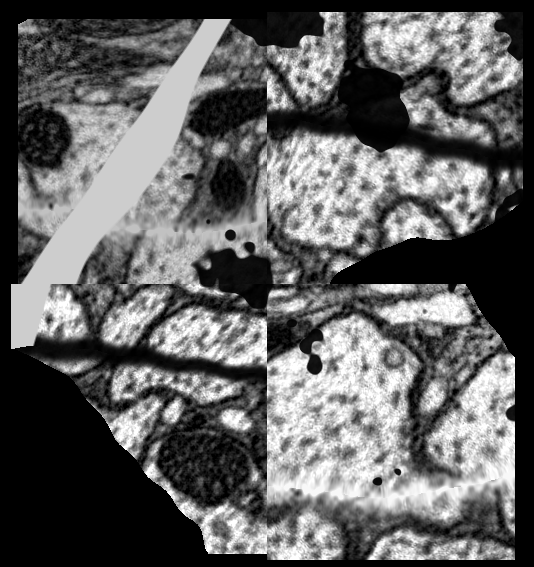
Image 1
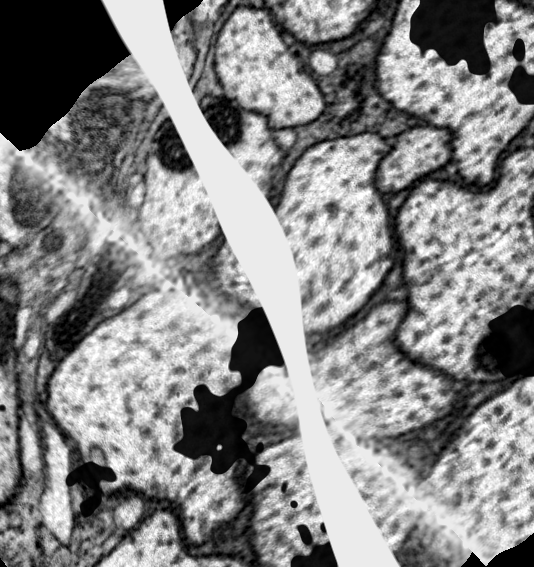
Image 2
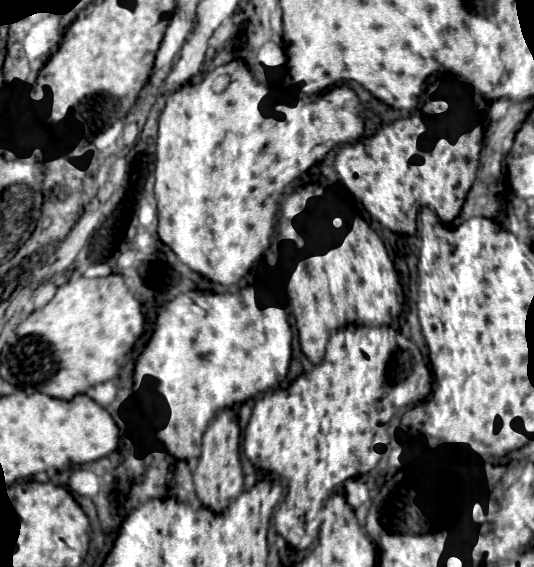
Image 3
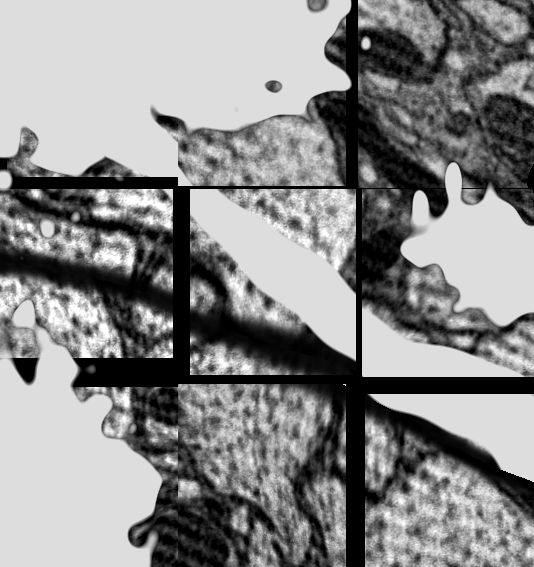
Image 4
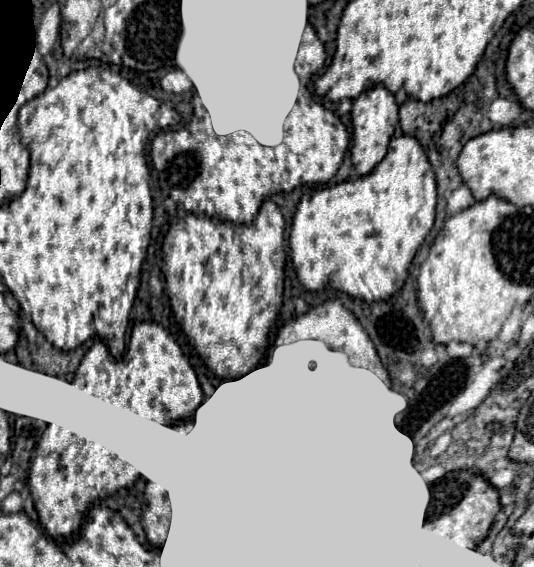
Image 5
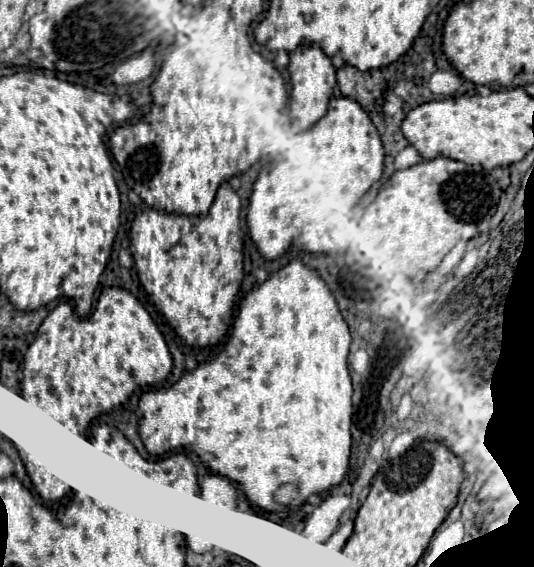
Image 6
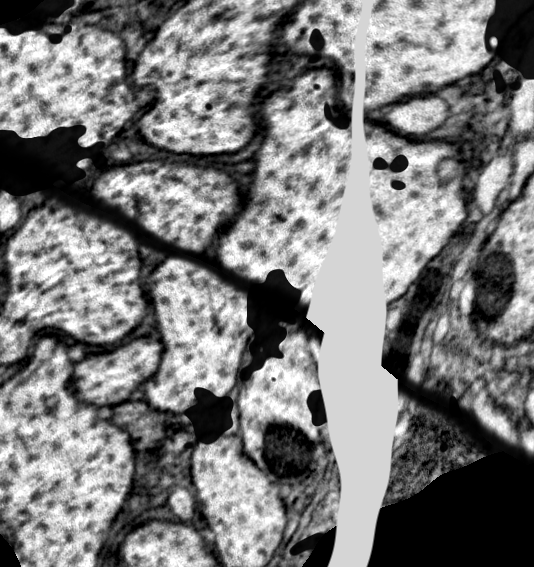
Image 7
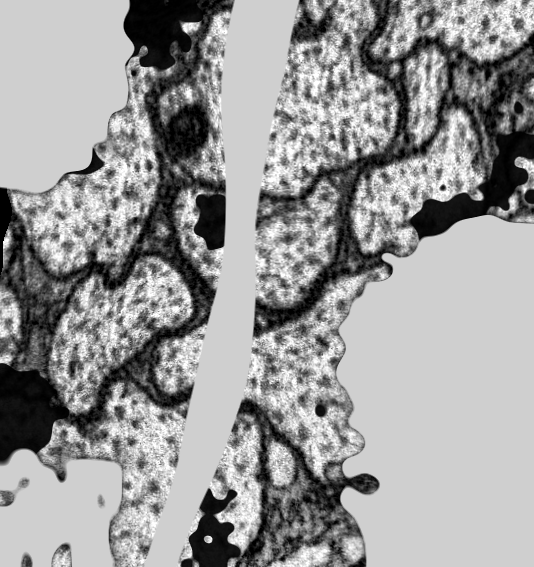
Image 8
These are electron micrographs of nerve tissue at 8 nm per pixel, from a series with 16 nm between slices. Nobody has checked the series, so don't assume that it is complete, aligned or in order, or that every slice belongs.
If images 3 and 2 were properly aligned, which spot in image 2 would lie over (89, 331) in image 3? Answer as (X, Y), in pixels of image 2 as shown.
(191, 203)

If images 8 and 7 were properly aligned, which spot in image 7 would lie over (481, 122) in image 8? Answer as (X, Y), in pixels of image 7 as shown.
(169, 419)

